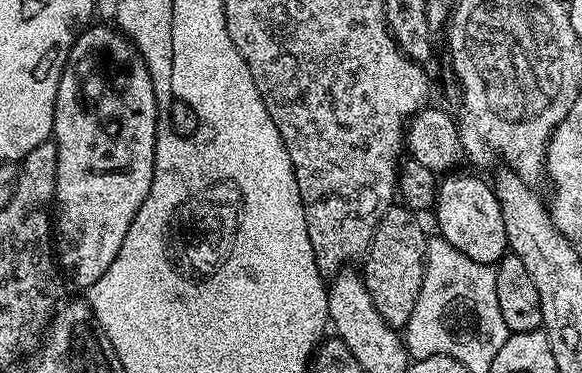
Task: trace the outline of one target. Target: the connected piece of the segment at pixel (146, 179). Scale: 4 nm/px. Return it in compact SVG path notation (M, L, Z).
M97 25L91 26L82 32L80 38L74 42L71 55L66 58L66 69L60 77L58 86L58 103L54 106L53 142L58 145L58 176L56 177L56 189L54 190L54 203L56 204L56 262L61 274L67 280L70 279L81 289L88 289L112 265L114 255L120 253L120 245L124 233L128 233L128 225L136 217L138 207L144 205L146 191L152 189L152 173L154 172L154 136L156 134L156 122L154 123L154 90L152 81L146 74L146 67L138 58L138 51L132 46L129 39L125 38L121 31L109 29L105 31Z

